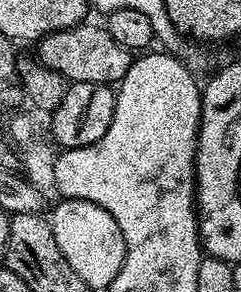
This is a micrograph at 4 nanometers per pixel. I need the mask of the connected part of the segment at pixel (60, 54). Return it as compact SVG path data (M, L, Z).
M92 22L78 24L76 28L66 28L64 32L52 32L38 41L37 59L49 70L53 70L64 81L77 84L93 84L96 86L115 86L125 78L133 56L125 51L117 42L113 42L106 27L99 28Z

